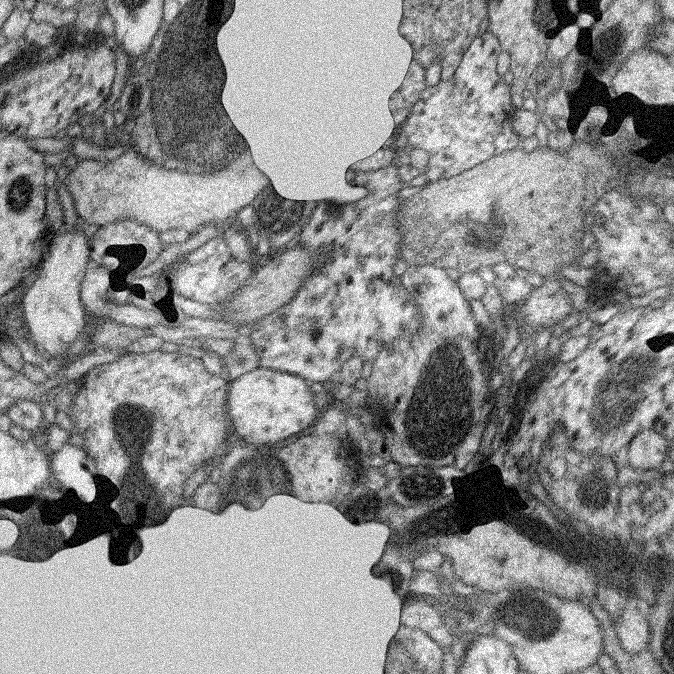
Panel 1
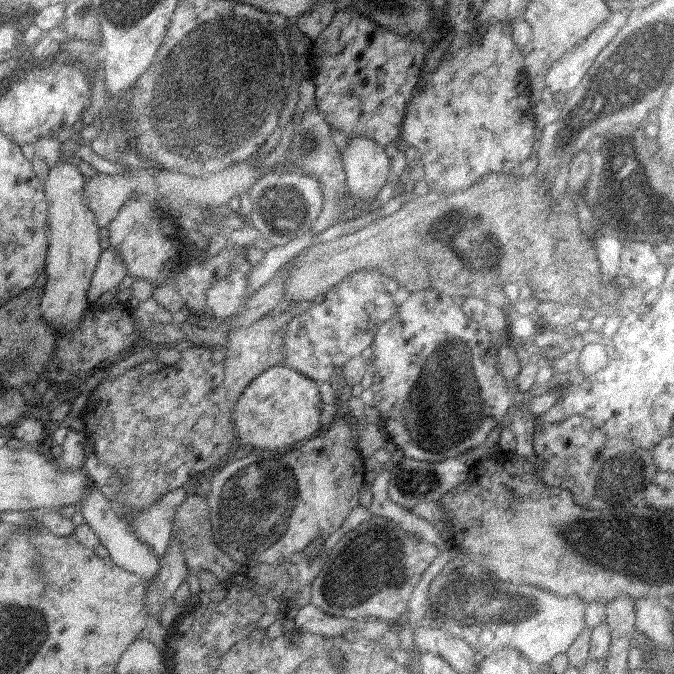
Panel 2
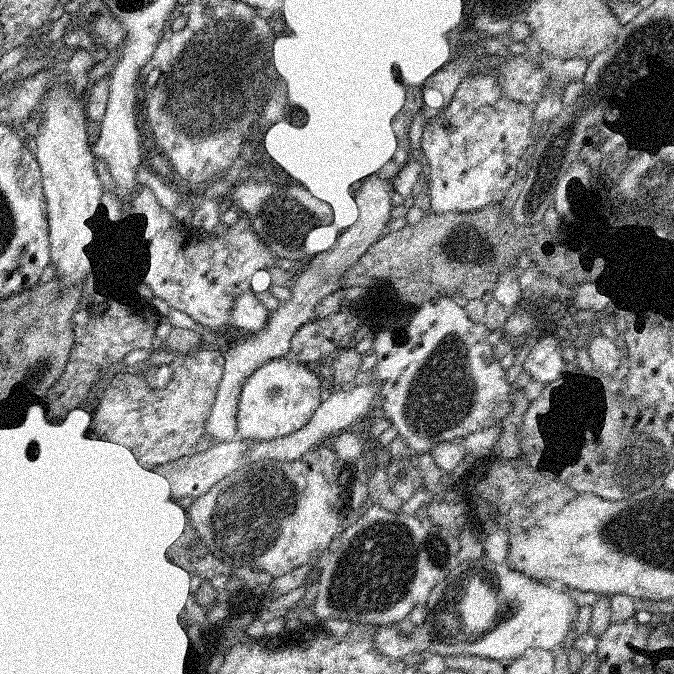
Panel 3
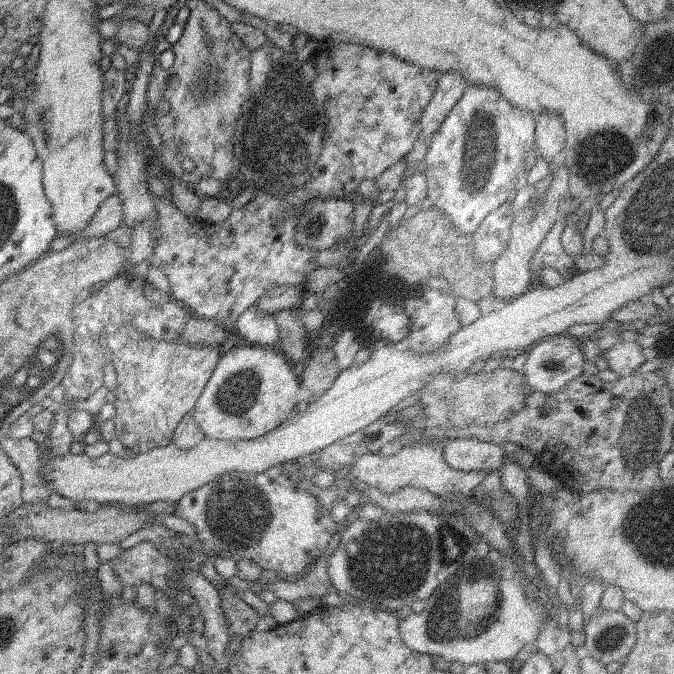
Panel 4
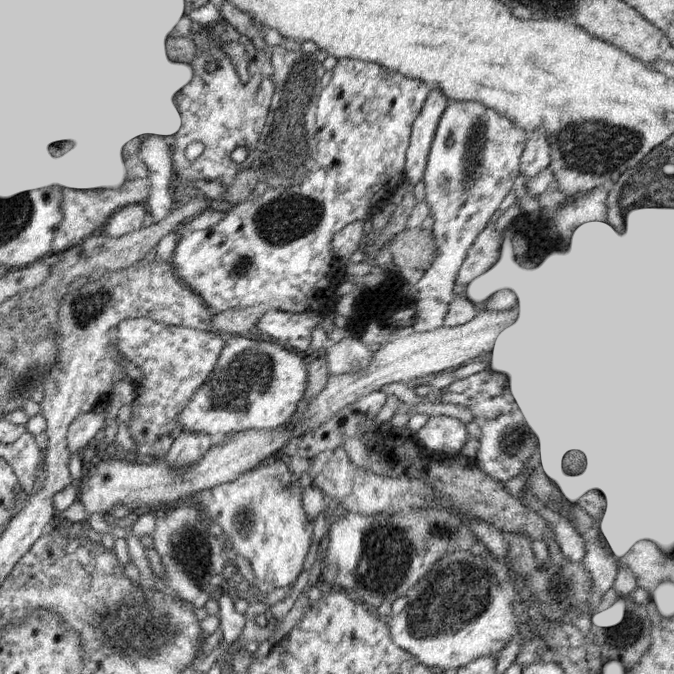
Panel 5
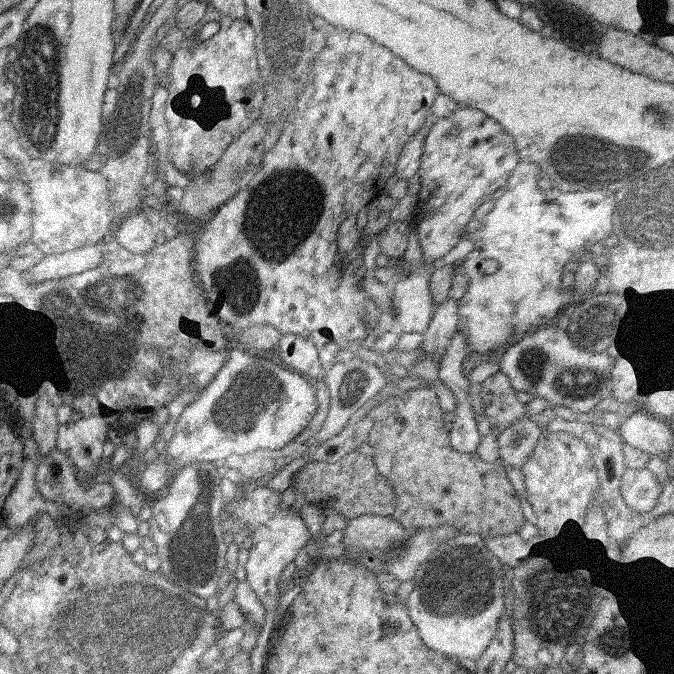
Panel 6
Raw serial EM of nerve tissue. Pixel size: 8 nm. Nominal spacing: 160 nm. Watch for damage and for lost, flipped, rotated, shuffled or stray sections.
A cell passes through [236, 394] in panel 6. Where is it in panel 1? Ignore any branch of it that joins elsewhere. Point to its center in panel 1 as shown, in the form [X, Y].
[265, 403]

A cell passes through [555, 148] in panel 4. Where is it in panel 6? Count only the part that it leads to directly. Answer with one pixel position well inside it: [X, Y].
[538, 230]

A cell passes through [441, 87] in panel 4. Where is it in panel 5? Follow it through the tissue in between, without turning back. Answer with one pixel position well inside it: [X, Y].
[422, 131]

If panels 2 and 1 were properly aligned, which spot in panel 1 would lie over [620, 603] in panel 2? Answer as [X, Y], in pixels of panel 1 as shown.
[619, 631]

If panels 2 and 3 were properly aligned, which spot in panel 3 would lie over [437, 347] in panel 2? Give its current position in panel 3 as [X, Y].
[433, 346]

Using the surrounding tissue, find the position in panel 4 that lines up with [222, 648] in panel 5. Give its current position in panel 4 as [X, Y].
[216, 632]

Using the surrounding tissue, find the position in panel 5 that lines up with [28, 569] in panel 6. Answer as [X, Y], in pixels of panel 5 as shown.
[20, 559]

